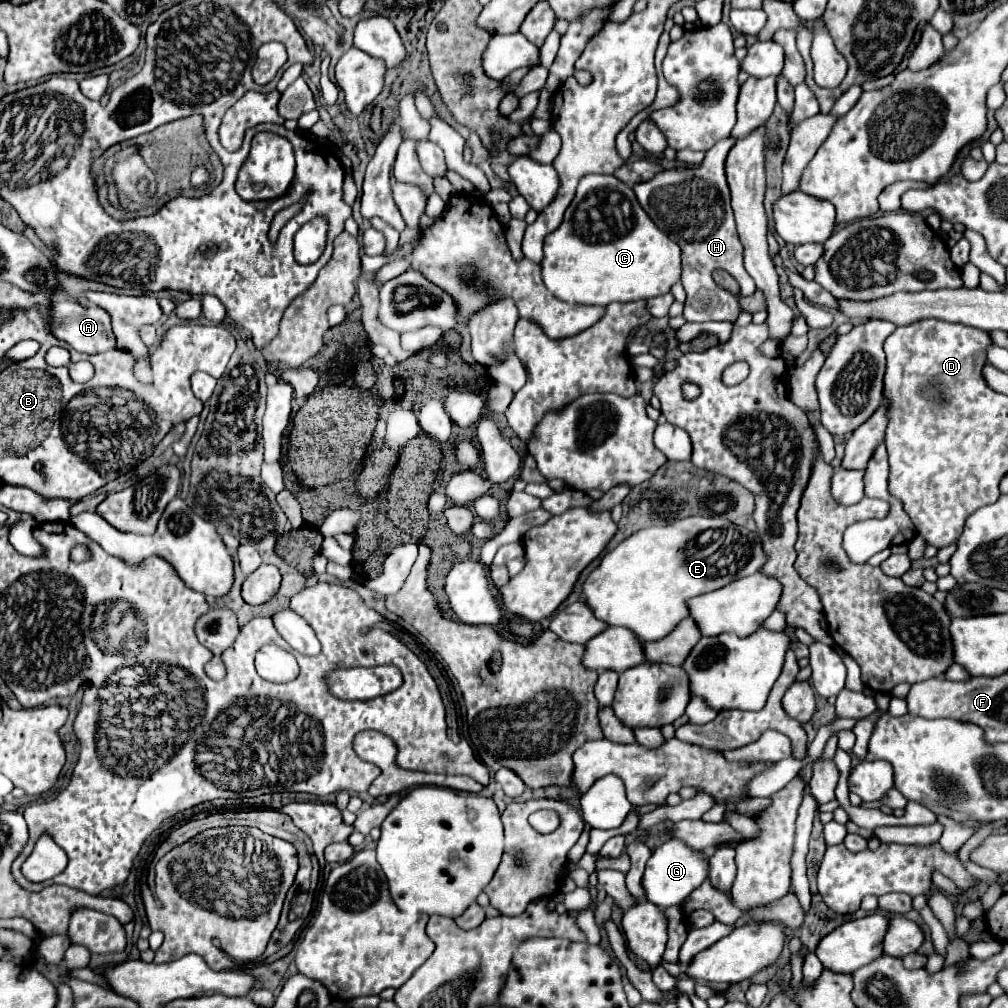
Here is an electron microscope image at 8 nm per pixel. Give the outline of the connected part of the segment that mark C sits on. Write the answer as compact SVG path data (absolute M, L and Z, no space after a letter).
M587 175L563 223L545 237L541 277L545 287L567 303L605 307L613 301L651 299L669 293L681 279L681 249L657 229L629 185L613 175Z

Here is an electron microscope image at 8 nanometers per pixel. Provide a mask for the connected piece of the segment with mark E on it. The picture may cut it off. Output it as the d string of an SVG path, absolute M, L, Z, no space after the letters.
M695 515L663 527L647 527L627 537L601 559L601 565L585 581L583 593L593 613L607 625L627 627L641 641L659 641L689 615L687 599L721 589L731 581L753 575L755 571L761 571L761 565L765 565L765 551L761 549L761 539L757 537L757 533L731 523L723 515Z

